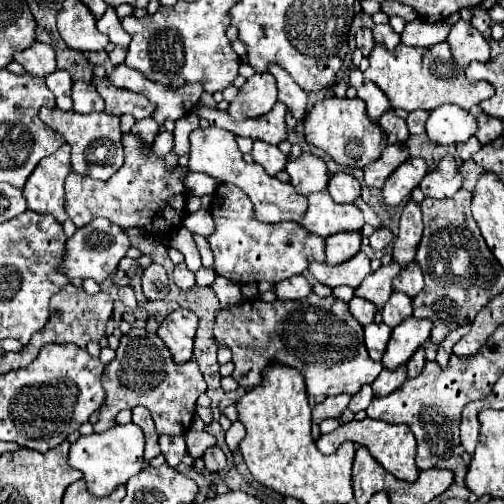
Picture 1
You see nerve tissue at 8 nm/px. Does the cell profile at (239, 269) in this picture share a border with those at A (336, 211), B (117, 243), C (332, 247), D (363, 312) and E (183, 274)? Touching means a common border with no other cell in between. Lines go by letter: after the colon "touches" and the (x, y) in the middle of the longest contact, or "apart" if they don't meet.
A: touches (311, 232)
B: apart
C: touches (324, 249)
D: apart
E: apart

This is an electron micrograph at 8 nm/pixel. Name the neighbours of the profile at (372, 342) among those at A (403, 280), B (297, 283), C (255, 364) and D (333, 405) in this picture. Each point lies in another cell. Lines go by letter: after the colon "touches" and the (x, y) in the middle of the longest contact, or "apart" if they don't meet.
A: apart
B: apart
C: touches (367, 348)
D: apart

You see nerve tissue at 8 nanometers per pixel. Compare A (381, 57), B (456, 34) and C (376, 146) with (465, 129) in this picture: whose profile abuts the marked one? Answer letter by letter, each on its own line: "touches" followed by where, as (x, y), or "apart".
A: touches (452, 104)
B: apart
C: apart

